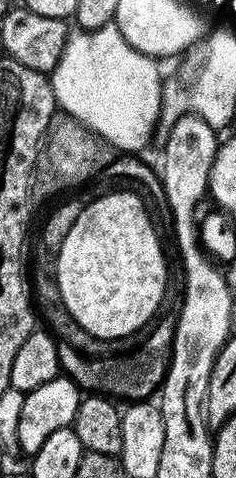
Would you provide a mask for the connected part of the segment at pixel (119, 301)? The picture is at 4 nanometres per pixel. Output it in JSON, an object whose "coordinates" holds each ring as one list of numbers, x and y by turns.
{"coordinates":[[107,191,111,192,84,203,80,217,59,246,55,269,61,298,69,306,69,314,75,313,98,340,121,340,134,337,156,319,155,311,167,292,167,260,143,199,132,192]]}

